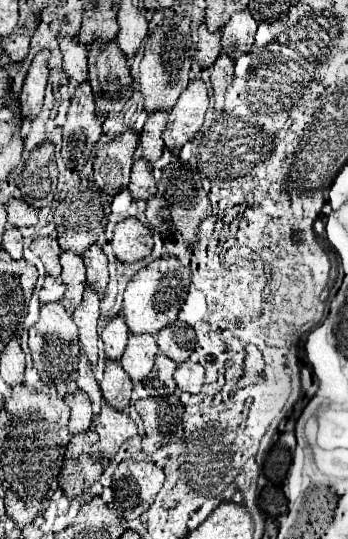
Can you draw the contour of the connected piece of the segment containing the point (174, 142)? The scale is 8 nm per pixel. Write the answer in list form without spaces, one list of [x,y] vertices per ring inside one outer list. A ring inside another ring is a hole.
[[[192,77],[190,85],[184,89],[178,103],[170,111],[166,129],[162,133],[162,139],[172,153],[178,153],[182,145],[190,141],[194,133],[200,131],[206,109],[208,109],[206,83],[200,77]]]

